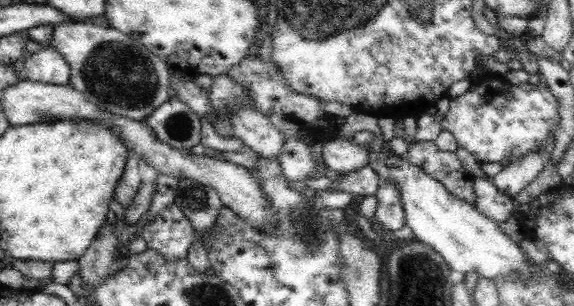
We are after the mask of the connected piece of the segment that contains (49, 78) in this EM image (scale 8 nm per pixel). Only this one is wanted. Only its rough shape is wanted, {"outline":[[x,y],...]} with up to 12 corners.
{"outline":[[51,46],[25,58],[24,76],[70,84],[70,64]]}

